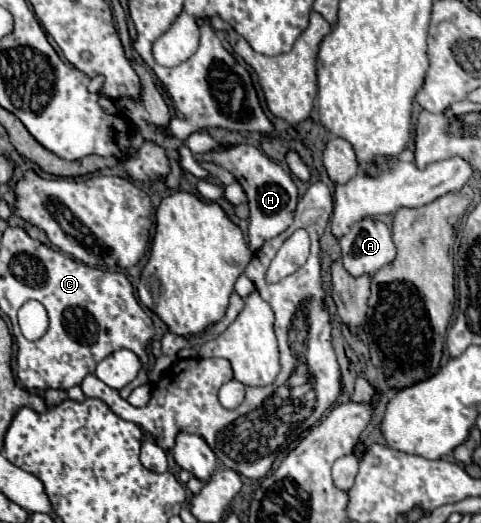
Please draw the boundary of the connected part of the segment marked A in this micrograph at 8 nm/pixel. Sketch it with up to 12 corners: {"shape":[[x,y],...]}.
{"shape":[[360,220],[340,240],[352,276],[396,256],[388,226]]}

